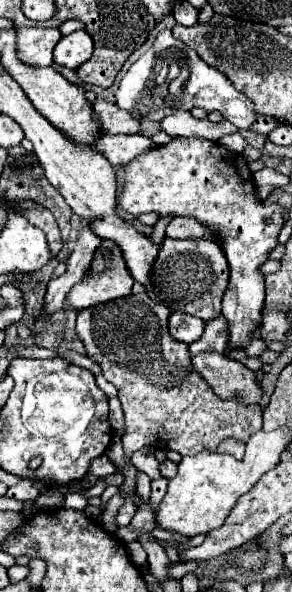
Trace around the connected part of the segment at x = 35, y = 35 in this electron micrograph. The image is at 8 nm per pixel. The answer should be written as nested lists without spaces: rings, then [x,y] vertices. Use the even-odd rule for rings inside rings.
[[[16,29],[16,51],[22,63],[30,67],[50,67],[52,51],[60,41],[58,29]]]

